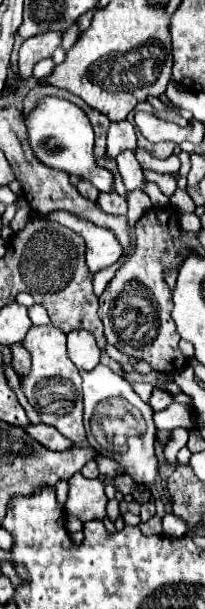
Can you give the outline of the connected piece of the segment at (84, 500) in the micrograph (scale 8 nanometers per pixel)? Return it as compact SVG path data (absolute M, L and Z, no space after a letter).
M75 473L69 479L69 497L67 497L67 513L79 517L83 523L91 519L105 519L107 497L103 491L103 483L99 479L87 479L81 473Z

